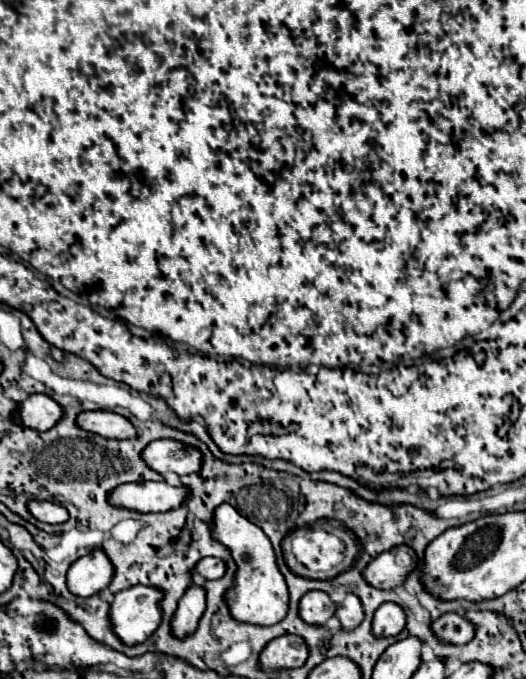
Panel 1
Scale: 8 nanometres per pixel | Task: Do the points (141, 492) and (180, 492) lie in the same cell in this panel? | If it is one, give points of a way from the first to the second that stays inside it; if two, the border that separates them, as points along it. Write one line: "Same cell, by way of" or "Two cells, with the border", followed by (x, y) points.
Same cell, by way of (161, 492)

